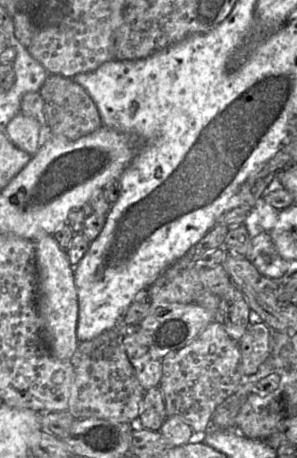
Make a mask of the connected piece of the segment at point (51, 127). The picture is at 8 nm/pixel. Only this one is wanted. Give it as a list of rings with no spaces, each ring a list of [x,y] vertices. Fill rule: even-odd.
[[[48,74],[39,91],[44,100],[46,126],[45,136],[61,137],[75,141],[89,135],[103,126],[99,111],[89,94],[71,78]]]

